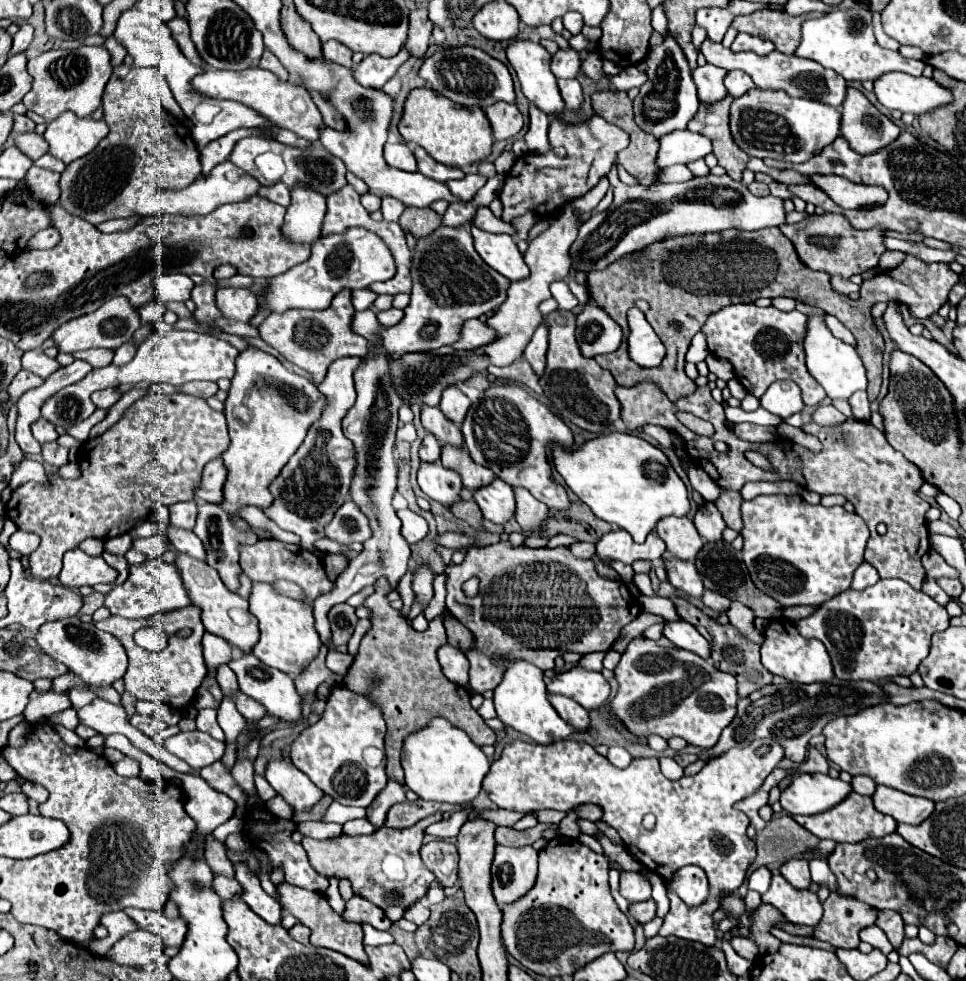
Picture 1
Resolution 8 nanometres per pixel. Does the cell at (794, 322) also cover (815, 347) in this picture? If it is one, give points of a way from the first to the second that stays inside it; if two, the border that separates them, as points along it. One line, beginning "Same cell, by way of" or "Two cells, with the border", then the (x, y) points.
Two cells, with the border (808, 316), (808, 333), (804, 338), (805, 363), (808, 367), (808, 372), (826, 391), (826, 396)

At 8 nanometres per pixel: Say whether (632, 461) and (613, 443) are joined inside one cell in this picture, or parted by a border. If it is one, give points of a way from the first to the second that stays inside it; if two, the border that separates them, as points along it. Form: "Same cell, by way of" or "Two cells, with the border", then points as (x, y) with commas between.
Same cell, by way of (622, 454)

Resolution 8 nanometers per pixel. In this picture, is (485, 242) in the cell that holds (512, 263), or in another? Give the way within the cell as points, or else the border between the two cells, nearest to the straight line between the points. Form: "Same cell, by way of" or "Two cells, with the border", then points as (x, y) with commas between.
Same cell, by way of (503, 250)

